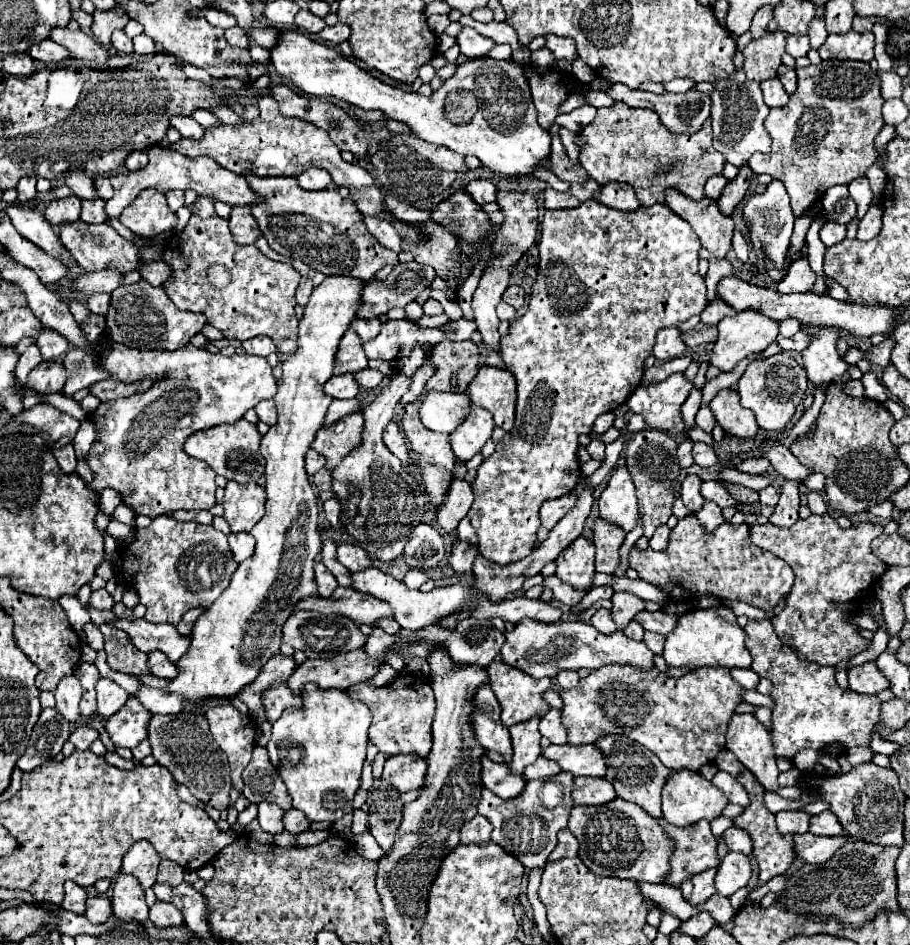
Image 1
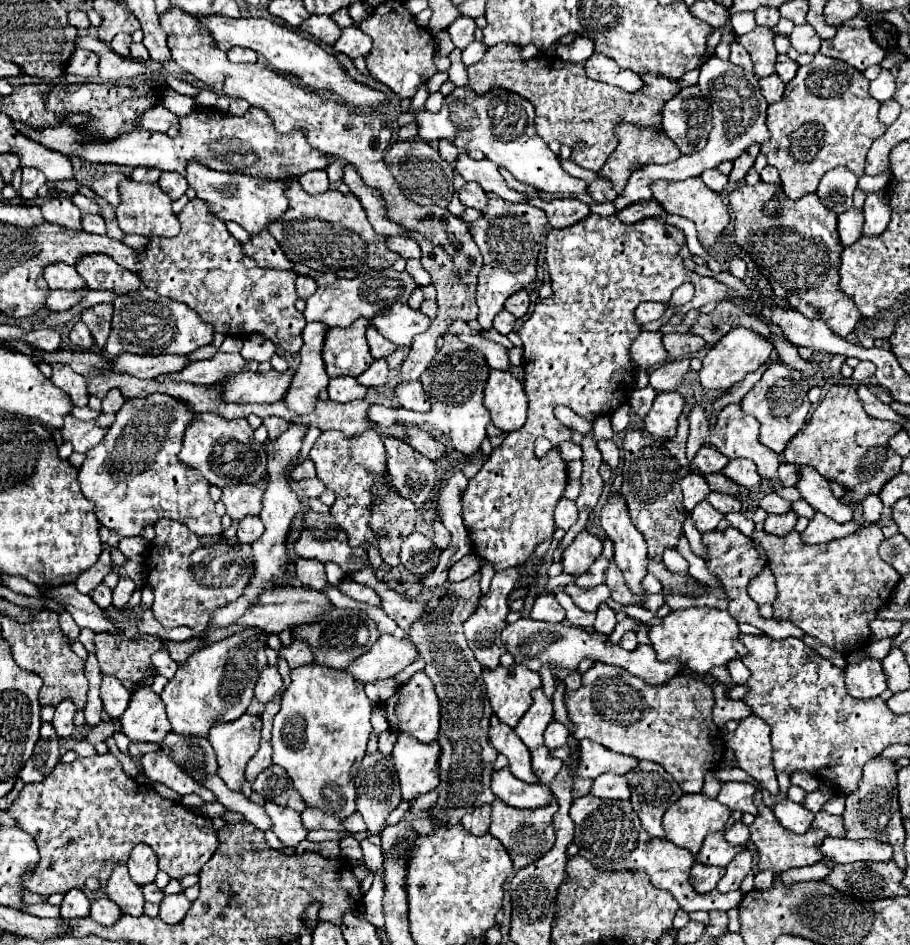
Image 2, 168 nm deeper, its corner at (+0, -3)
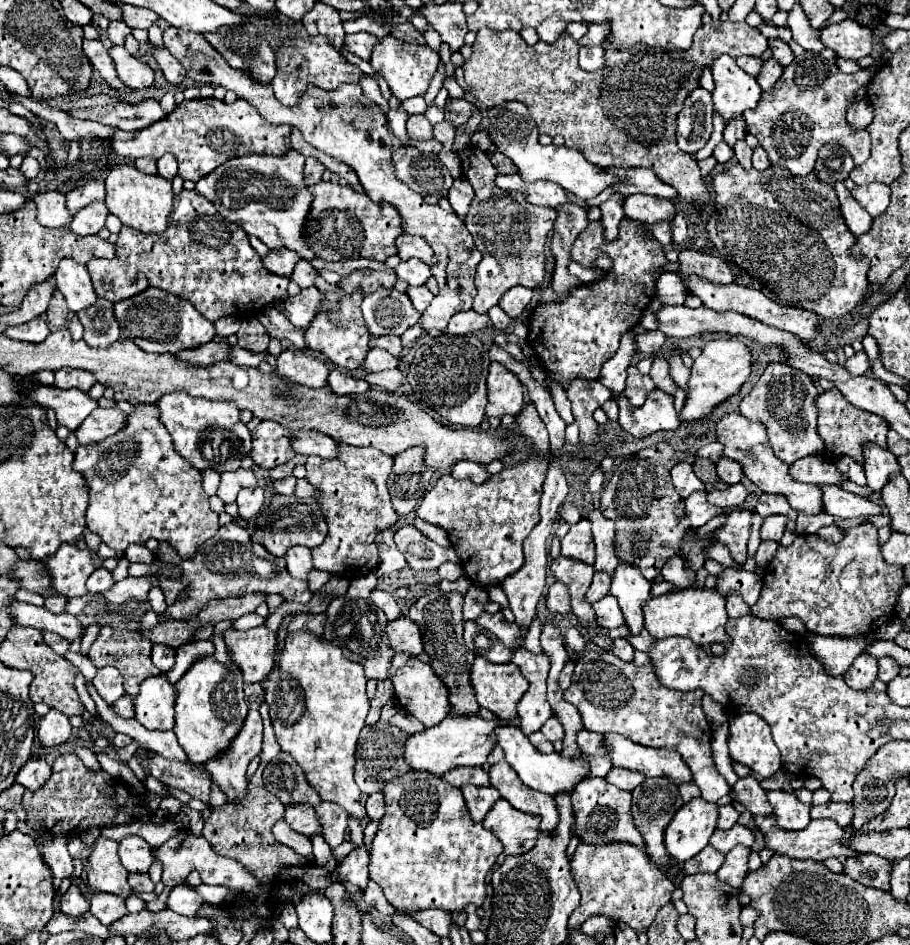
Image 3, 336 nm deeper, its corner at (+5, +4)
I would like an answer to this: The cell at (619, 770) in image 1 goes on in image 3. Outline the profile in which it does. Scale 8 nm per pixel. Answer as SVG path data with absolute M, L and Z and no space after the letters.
M645 779L645 783L641 785L641 789L635 789L633 791L633 803L631 803L631 811L633 811L633 823L635 827L639 829L639 833L643 835L643 841L647 845L647 855L649 855L649 861L653 865L657 865L659 869L667 869L669 867L669 853L663 845L663 833L667 829L667 825L671 823L673 815L681 809L683 805L683 799L679 795L679 789L673 781L665 781L665 779Z

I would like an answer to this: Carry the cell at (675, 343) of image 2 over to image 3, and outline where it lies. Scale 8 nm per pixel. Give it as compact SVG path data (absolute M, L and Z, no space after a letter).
M649 331L643 335L635 335L635 345L637 345L637 353L643 355L655 355L665 343L665 335L661 331Z

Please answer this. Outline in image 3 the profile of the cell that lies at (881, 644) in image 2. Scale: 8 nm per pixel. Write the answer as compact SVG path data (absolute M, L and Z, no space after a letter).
M811 635L811 653L819 659L819 663L825 667L825 671L833 677L843 675L857 655L861 655L867 647L867 639L863 635L856 637L821 637Z

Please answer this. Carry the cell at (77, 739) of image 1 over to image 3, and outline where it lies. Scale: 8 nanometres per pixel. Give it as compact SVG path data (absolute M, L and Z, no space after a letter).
M123 695L123 697L113 705L113 711L119 713L121 717L127 717L127 719L135 717L135 711L133 711L133 709L135 709L135 707L133 707L133 699L131 699L129 695Z

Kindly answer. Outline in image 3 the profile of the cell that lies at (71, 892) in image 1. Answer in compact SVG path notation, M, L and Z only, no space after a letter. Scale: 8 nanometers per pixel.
M71 885L67 889L67 893L61 897L59 905L61 905L61 911L69 917L81 917L83 913L89 911L89 901L83 897L79 887L75 887L75 885Z

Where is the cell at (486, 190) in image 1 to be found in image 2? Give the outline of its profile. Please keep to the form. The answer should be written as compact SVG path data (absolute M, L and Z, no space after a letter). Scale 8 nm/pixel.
M466 182L464 188L458 192L458 196L460 196L462 204L476 208L476 210L482 210L488 204L486 192L480 188L480 184L474 184L474 182Z

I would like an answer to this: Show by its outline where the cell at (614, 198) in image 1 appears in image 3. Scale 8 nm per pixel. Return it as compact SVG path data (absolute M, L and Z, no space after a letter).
M629 195L623 209L629 219L643 221L643 223L673 221L677 213L677 207L673 201L653 197L653 195Z

